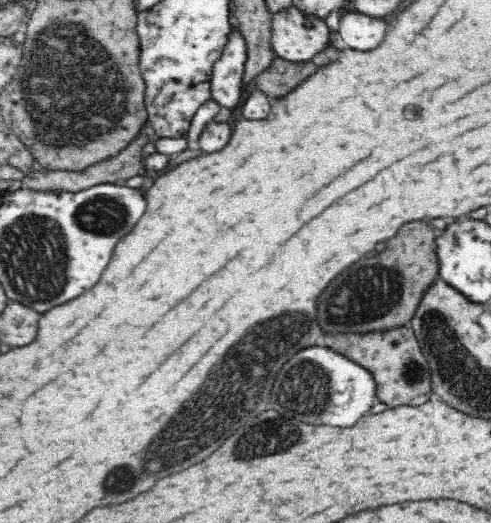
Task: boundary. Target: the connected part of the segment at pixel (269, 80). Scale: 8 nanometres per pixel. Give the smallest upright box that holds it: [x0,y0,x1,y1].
[253,56,316,99]

